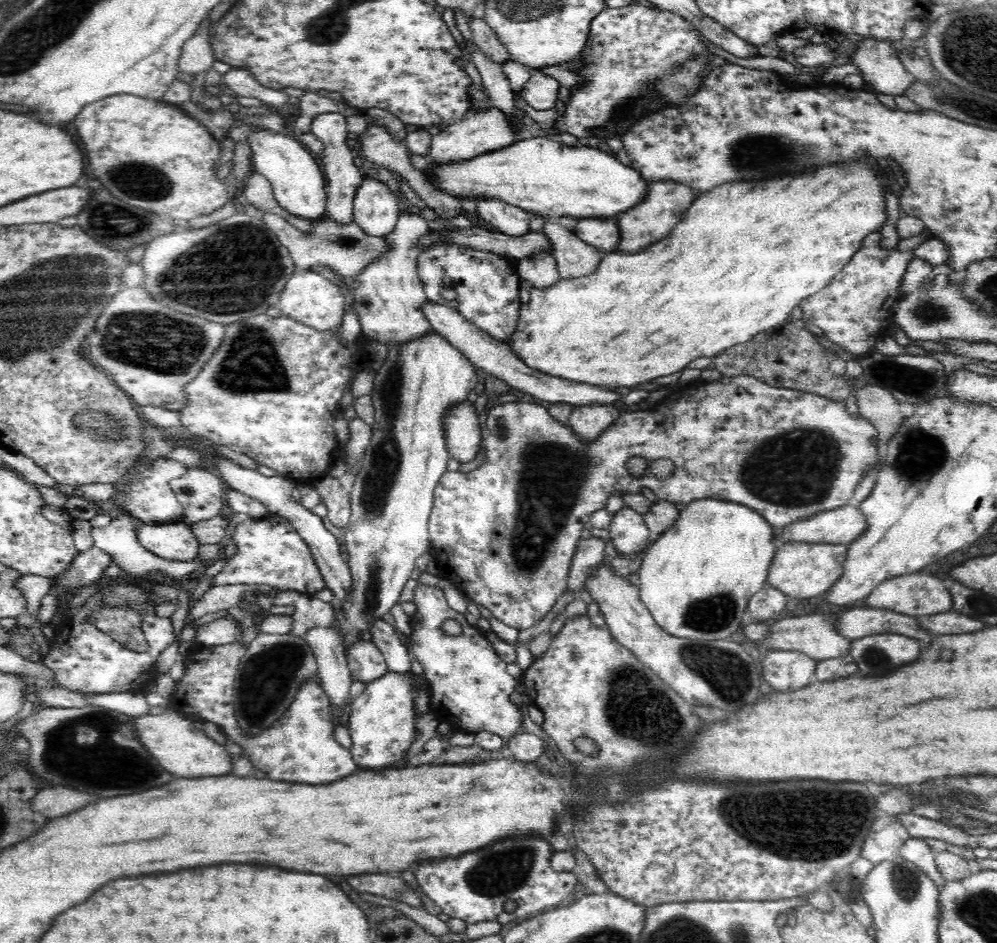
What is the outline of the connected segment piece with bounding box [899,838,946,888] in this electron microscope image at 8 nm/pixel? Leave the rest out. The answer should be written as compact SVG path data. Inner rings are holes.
M910 838L899 849L900 857L916 865L930 880L933 880L938 888L946 884L946 880L935 866L935 854L928 844L920 838Z

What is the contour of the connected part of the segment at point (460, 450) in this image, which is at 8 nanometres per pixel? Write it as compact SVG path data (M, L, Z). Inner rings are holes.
M466 401L449 411L442 426L446 435L446 449L460 463L474 460L482 444L479 416L474 404Z

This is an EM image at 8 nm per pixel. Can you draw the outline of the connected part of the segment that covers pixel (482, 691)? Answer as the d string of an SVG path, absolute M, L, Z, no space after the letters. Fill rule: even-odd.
M422 583L413 590L413 602L417 611L411 616L411 653L417 665L425 672L430 689L430 713L440 722L447 722L452 728L476 733L487 730L503 739L514 736L522 724L519 705L510 701L510 694L523 682L522 676L513 677L506 671L504 662L494 647L477 626L471 626L463 613L454 610L448 603L440 586ZM446 620L455 620L462 627L462 634L446 634L442 625Z

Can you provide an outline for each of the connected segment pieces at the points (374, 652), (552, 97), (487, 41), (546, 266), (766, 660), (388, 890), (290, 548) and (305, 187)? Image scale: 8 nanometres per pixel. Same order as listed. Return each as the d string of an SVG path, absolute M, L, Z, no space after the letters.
M372 641L356 642L346 651L346 660L354 681L369 683L389 670L382 651Z
M538 70L522 87L521 96L534 110L550 110L555 108L558 90L560 90L560 83Z
M481 14L469 20L469 27L474 44L478 45L489 58L492 58L492 61L503 63L506 62L506 59L510 59L507 48L500 42L496 32L488 26Z
M541 252L521 258L515 267L520 278L536 288L552 286L561 279L553 253Z
M780 649L764 651L759 661L764 684L782 692L808 686L818 662L803 652Z
M354 874L348 876L346 882L358 892L368 892L368 894L376 894L376 896L423 908L418 893L412 891L402 878L392 878L388 874Z
M272 512L262 517L243 517L240 524L235 527L231 540L236 544L237 551L223 569L212 578L212 587L268 584L274 587L275 591L294 591L308 595L326 588L314 555L287 518Z
M266 127L252 128L248 136L252 150L252 169L267 177L278 204L292 215L308 219L310 224L325 216L327 192L325 173L320 170L318 159L298 140L288 133L278 133Z

